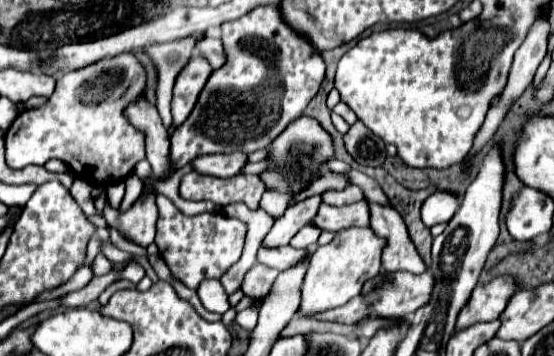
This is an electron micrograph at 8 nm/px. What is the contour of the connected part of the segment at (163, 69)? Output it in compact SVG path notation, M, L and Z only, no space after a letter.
M190 35L178 41L162 43L162 45L148 45L142 47L142 53L146 53L154 65L158 65L158 91L156 91L156 107L164 121L164 127L170 127L172 115L170 115L170 99L172 99L172 87L182 71L182 67L190 61L194 55L194 45L198 41L198 35Z

